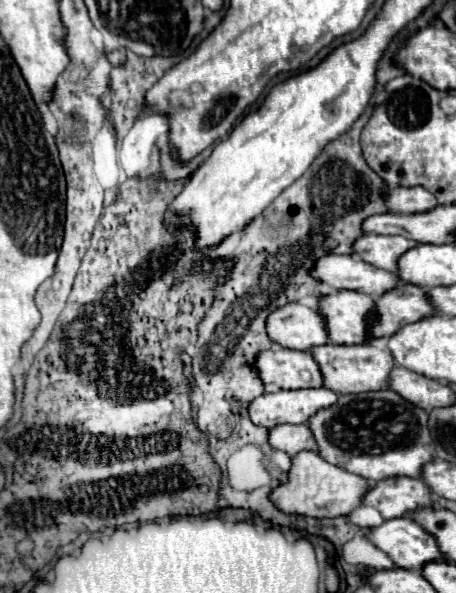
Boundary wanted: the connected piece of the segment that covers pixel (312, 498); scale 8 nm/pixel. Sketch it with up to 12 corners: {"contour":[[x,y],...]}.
{"contour":[[318,452],[292,458],[272,494],[282,512],[348,516],[370,482]]}

